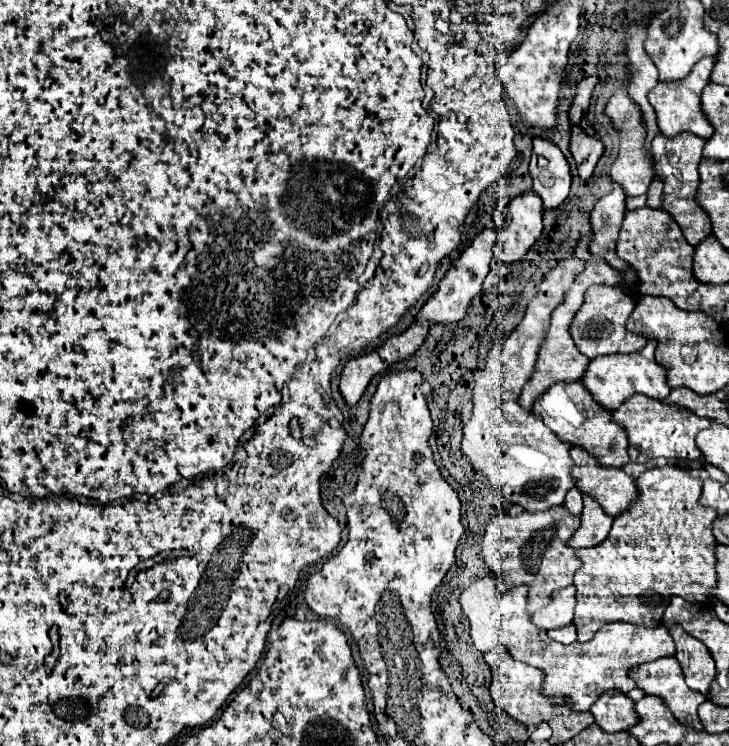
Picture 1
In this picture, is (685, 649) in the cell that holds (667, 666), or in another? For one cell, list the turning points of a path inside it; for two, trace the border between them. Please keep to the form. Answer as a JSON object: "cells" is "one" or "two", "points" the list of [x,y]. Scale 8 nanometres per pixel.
{"cells":"two","points":[[674,656],[680,662],[684,679],[690,686],[690,689],[706,696]]}

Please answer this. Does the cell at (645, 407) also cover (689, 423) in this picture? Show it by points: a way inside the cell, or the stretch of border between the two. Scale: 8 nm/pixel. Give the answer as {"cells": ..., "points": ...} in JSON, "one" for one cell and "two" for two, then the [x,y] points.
{"cells":"one","points":[[668,411]]}

